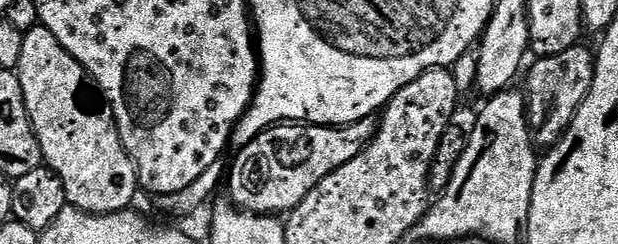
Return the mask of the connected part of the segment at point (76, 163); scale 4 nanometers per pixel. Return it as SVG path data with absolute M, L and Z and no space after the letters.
M36 26L23 34L17 75L41 146L43 164L61 178L68 205L97 214L128 211L134 205L131 203L139 188L139 176L121 142L115 116L93 91L87 71L53 38L48 28Z

